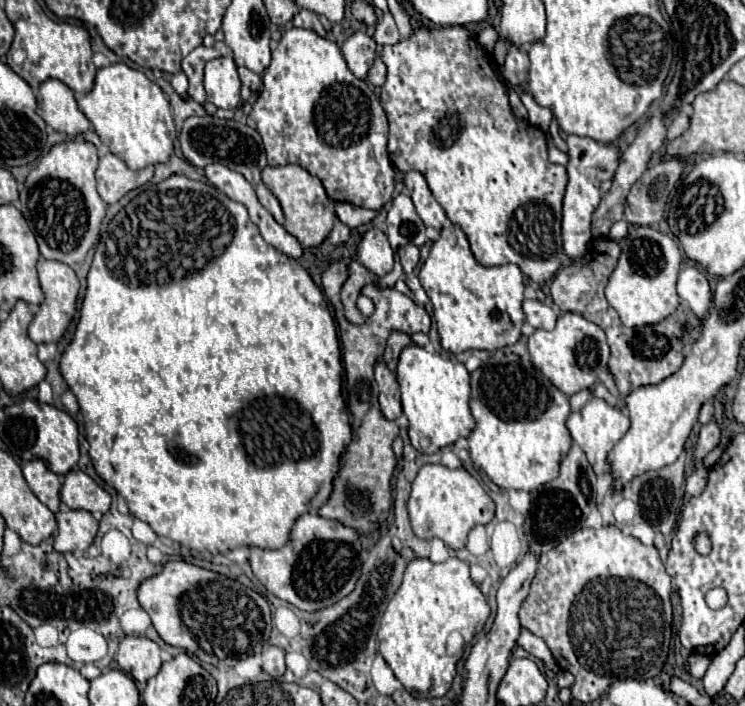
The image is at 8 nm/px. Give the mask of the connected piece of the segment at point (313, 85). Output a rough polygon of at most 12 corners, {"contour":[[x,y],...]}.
{"contour":[[288,28],[248,126],[270,166],[380,210],[386,114],[336,42]]}

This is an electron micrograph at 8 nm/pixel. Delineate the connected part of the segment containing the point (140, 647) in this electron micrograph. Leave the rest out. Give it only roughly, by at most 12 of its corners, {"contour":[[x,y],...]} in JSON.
{"contour":[[124,636],[116,662],[138,684],[160,670],[160,646]]}

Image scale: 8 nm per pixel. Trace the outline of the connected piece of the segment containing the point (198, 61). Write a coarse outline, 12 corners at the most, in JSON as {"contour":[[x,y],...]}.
{"contour":[[224,42],[212,48],[198,46],[184,60],[182,70],[190,82],[188,94],[200,106],[206,102],[202,86],[204,64],[232,56]]}

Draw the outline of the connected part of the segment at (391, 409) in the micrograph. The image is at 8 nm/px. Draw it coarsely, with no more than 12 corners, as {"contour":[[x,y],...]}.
{"contour":[[382,360],[376,364],[382,414],[402,414],[400,386]]}

